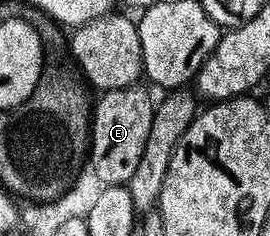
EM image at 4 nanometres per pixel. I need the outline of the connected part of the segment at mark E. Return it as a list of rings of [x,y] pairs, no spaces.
[[[143,87],[109,89],[94,102],[89,142],[89,169],[95,172],[100,186],[126,185],[141,163],[141,151],[145,151],[145,139],[149,139],[149,127],[153,123],[155,105]]]

